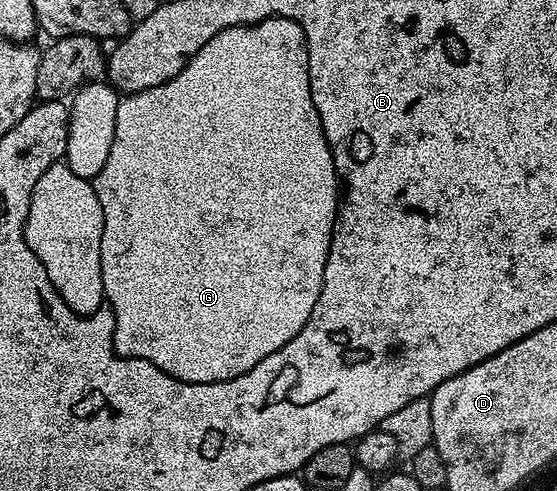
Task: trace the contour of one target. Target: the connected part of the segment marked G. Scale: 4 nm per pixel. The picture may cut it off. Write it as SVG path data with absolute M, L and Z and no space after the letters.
M271 16L256 24L226 28L221 34L213 34L213 38L209 38L209 42L205 42L205 46L201 46L169 82L124 95L117 106L109 158L93 179L93 185L104 211L101 282L106 307L115 319L113 346L118 356L153 362L153 366L186 384L212 384L232 380L253 370L257 362L281 350L285 342L293 342L293 338L301 334L301 326L309 322L313 306L317 306L331 235L335 233L341 211L341 181L317 106L313 106L309 54L301 26L284 16Z

